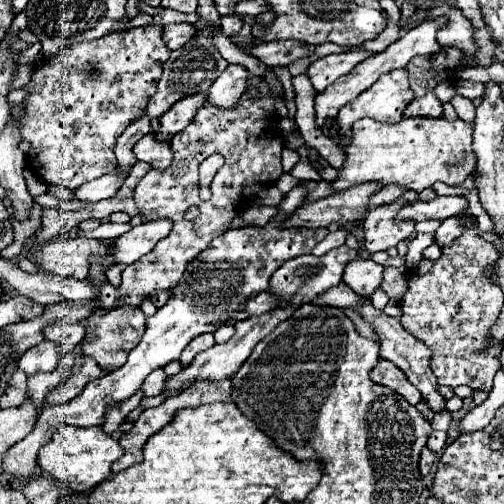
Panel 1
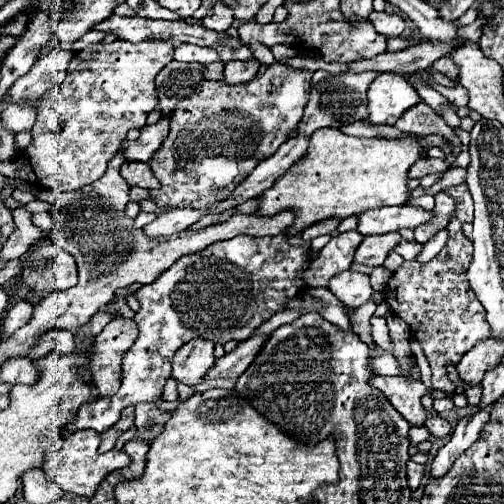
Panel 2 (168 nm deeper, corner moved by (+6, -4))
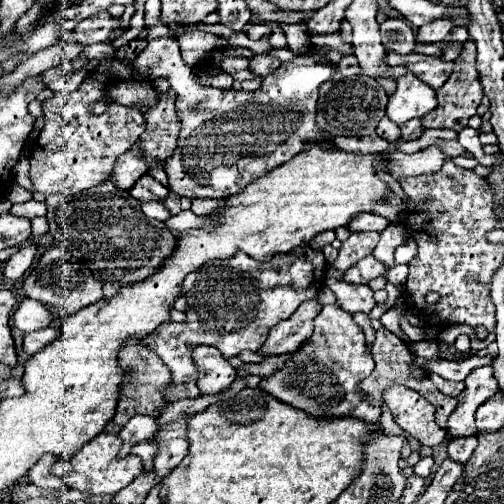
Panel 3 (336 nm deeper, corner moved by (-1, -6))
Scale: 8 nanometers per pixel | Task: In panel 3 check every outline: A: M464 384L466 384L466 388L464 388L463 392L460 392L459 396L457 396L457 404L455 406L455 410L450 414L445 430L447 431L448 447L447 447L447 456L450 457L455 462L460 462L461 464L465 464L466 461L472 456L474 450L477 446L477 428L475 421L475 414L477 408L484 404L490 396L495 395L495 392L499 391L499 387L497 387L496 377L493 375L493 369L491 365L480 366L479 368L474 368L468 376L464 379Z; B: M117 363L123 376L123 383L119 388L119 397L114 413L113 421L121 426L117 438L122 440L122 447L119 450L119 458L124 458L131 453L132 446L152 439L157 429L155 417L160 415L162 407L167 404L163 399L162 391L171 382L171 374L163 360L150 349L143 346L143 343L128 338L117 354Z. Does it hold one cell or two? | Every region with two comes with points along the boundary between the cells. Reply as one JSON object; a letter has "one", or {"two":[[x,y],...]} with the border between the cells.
{"A":{"two":[[476,435],[458,436],[449,439]]},"B":{"two":[[154,417],[149,414],[136,413],[121,426]]}}

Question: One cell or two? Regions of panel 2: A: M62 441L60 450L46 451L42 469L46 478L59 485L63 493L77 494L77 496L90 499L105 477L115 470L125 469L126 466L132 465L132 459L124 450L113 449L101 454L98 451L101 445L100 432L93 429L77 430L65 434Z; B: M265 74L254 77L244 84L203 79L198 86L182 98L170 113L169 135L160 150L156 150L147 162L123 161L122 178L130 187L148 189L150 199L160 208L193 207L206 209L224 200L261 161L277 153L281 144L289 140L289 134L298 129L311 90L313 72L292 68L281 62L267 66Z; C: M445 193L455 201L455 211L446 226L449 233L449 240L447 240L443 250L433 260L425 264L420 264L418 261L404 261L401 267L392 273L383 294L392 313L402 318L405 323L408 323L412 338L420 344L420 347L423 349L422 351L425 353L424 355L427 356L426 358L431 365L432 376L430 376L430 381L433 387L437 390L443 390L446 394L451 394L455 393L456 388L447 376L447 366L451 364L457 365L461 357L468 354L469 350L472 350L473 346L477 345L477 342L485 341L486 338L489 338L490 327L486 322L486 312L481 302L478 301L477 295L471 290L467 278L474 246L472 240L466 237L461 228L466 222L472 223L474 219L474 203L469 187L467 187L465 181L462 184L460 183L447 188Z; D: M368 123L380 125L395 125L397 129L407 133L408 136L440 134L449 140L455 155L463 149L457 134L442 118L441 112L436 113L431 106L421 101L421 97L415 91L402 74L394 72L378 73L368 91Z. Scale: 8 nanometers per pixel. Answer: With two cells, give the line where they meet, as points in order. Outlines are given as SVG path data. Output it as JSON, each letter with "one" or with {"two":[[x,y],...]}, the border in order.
{"A":"one","B":{"two":[[149,163],[149,168],[159,182],[159,186],[150,191]]},"C":"one","D":{"two":[[421,102],[409,107],[395,124]]}}

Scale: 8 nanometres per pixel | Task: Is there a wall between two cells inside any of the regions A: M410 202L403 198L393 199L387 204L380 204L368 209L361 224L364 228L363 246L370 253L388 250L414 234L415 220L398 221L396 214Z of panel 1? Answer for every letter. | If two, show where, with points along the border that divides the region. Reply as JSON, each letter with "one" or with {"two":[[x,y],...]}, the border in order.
{"A":"one"}

